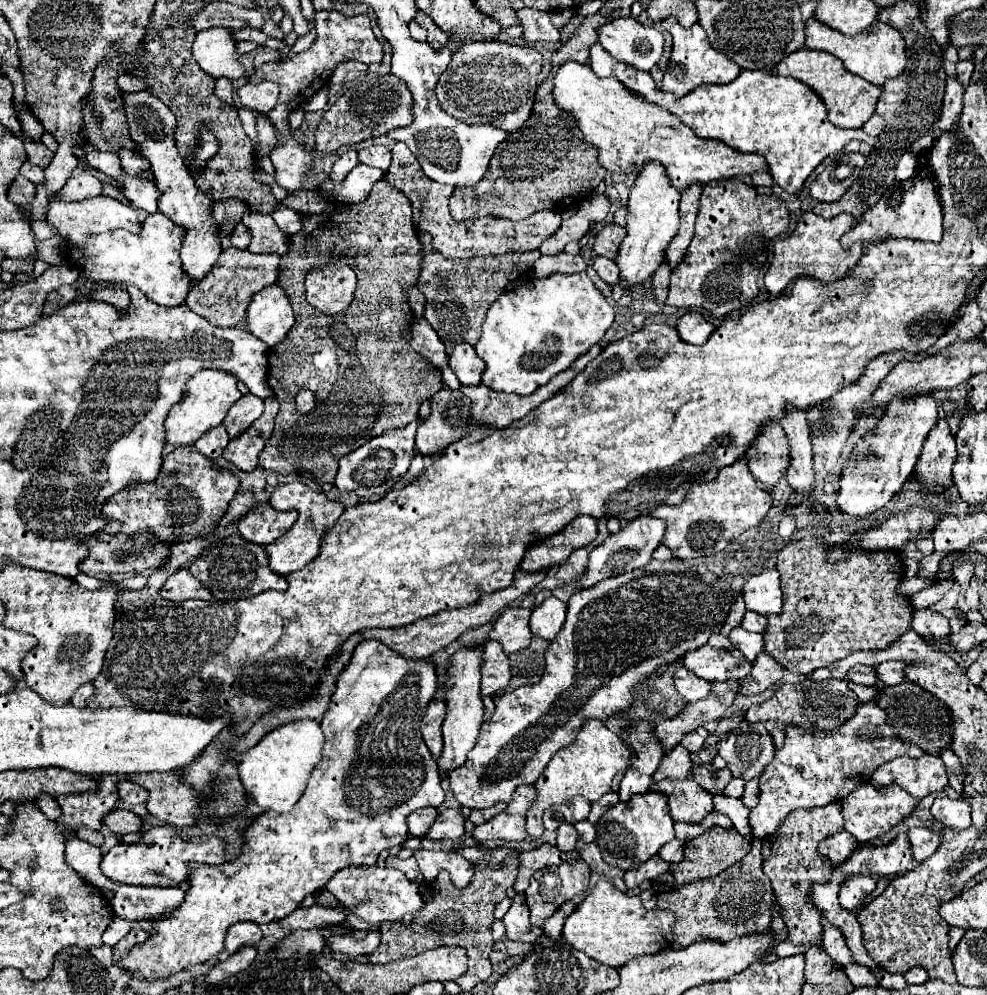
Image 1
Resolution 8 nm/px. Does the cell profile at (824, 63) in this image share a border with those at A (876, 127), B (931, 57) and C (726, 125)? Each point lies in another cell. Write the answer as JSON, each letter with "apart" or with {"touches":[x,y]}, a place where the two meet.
{"A":{"touches":[867,120]},"B":{"touches":[877,99]},"C":{"touches":[819,97]}}

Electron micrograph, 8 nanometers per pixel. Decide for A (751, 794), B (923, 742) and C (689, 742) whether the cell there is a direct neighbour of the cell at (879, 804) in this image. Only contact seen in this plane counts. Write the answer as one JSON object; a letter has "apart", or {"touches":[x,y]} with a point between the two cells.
{"A":"apart","B":"apart","C":"apart"}

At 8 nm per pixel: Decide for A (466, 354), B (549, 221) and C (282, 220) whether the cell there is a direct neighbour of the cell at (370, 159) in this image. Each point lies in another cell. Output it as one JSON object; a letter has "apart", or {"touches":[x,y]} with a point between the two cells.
{"A":"apart","B":{"touches":[390,161]},"C":"apart"}

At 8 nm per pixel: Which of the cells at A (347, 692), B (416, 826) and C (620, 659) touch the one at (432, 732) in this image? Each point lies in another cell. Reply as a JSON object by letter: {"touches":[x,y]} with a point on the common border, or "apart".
{"A":{"touches":[421,732]},"B":"apart","C":"apart"}

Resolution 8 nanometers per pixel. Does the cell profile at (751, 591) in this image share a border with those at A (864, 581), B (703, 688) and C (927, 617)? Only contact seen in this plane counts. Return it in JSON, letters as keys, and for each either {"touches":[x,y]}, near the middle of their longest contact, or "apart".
{"A":{"touches":[782,594]},"B":"apart","C":"apart"}

